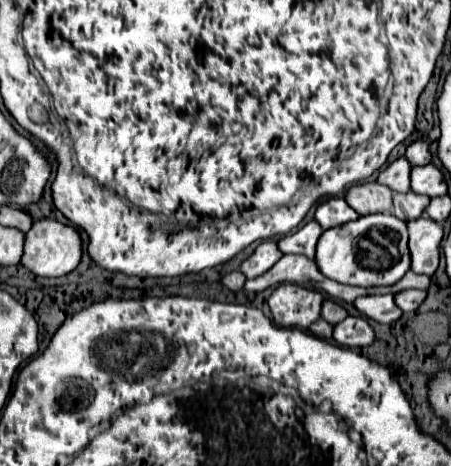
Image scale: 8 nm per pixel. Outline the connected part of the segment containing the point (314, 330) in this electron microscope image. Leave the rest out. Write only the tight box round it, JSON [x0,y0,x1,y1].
[308,319,332,341]

